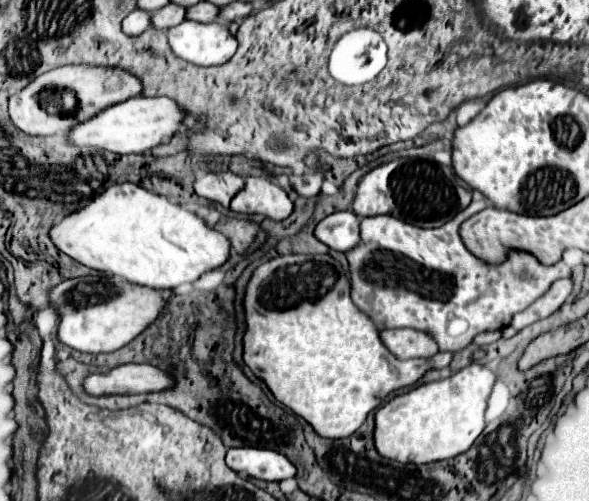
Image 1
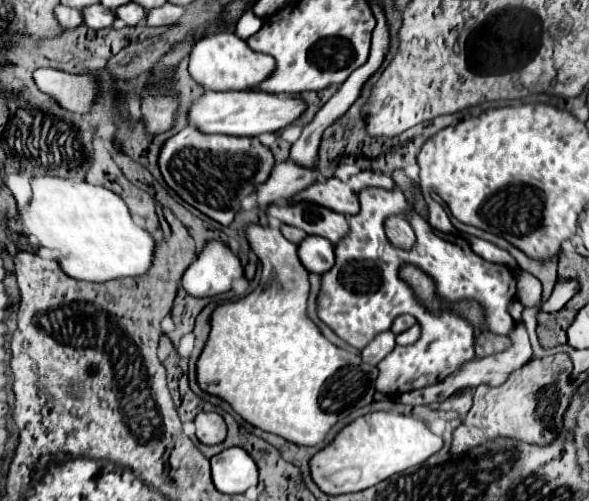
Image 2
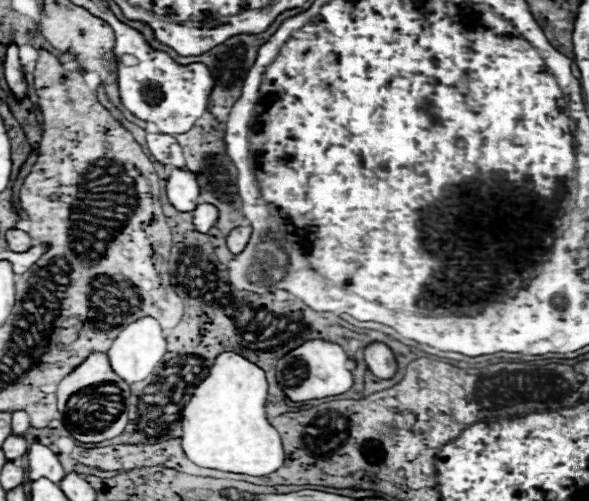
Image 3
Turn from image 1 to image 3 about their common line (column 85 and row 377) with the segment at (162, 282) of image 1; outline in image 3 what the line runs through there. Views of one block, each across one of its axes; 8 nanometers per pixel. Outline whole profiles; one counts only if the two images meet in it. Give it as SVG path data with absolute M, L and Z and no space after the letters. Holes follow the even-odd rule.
M234 352L220 354L206 380L182 410L182 450L200 468L266 476L284 464L282 440L264 416L268 382L264 372Z

